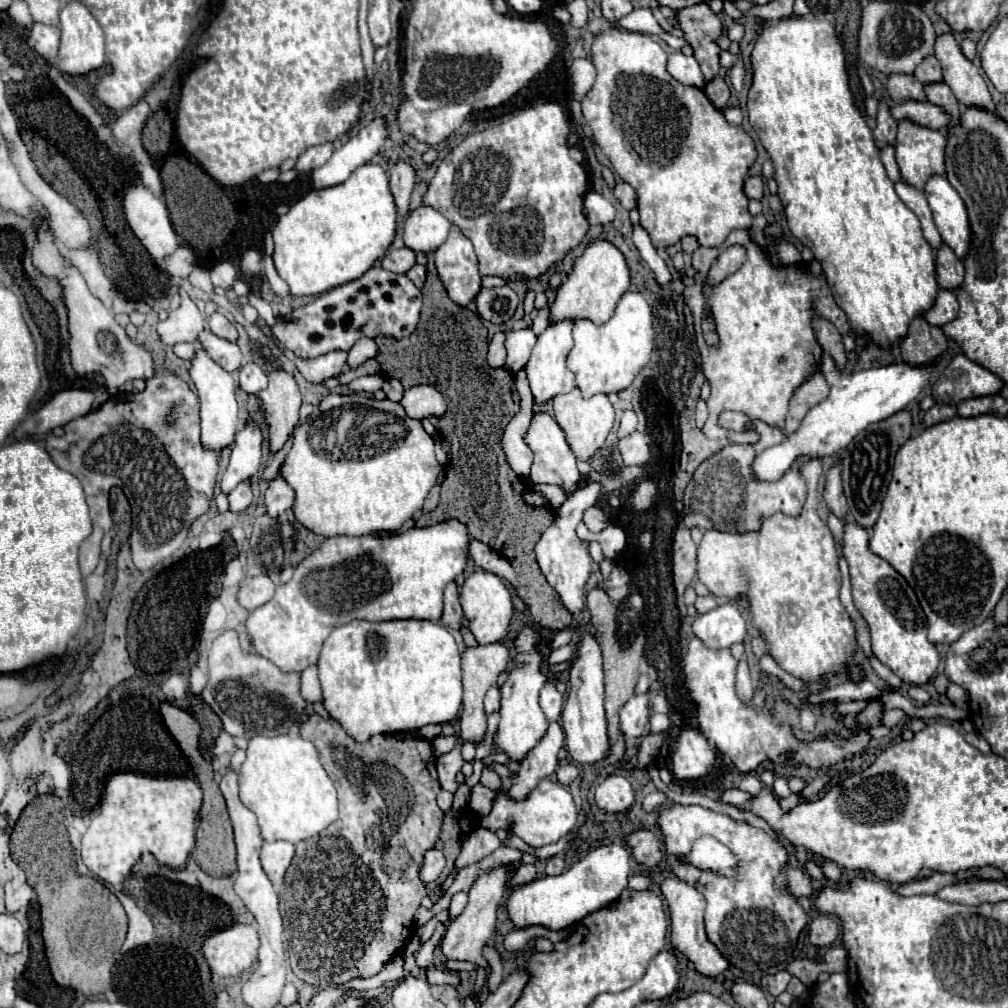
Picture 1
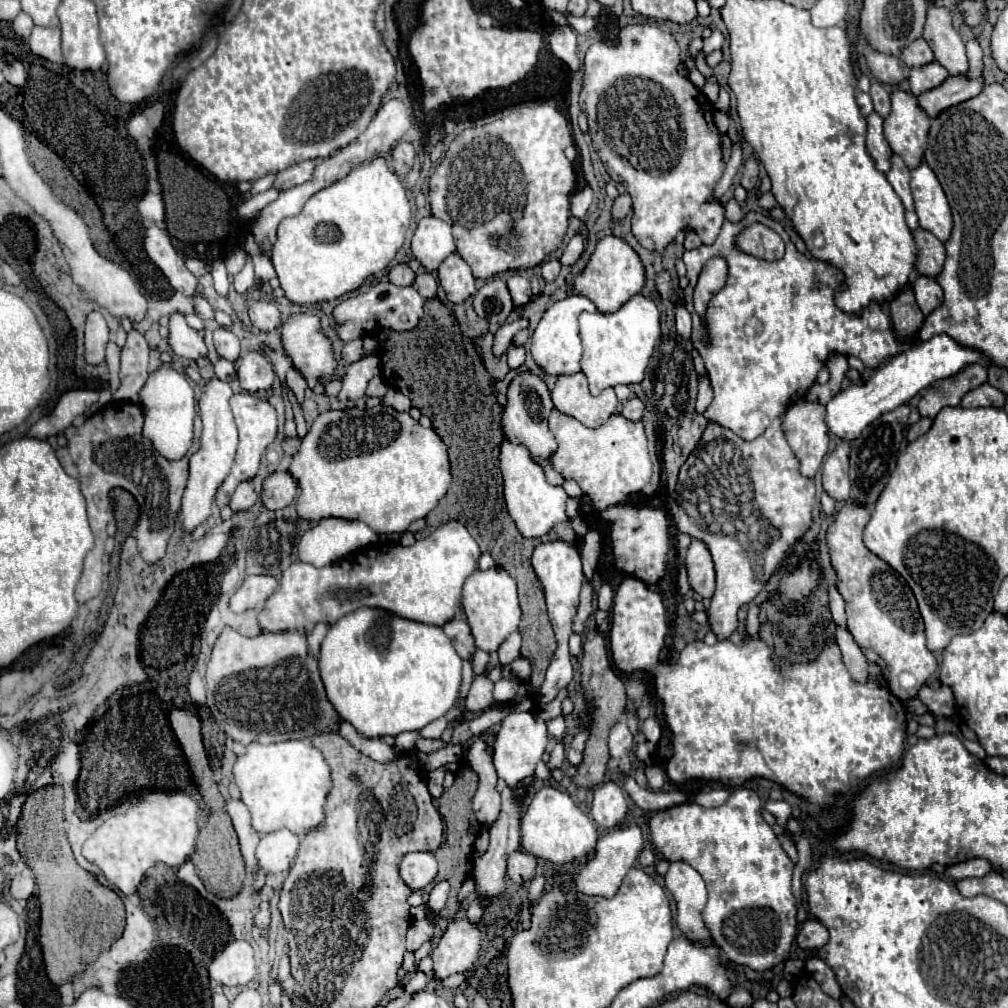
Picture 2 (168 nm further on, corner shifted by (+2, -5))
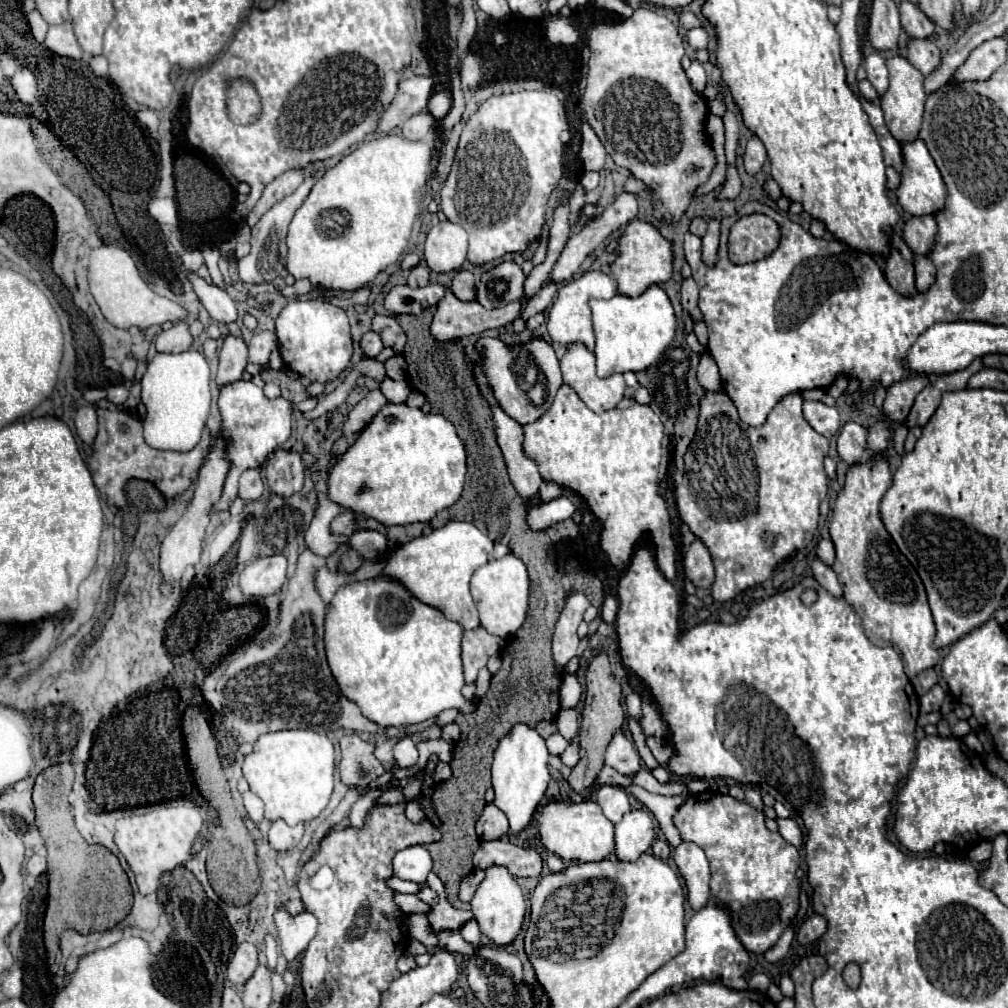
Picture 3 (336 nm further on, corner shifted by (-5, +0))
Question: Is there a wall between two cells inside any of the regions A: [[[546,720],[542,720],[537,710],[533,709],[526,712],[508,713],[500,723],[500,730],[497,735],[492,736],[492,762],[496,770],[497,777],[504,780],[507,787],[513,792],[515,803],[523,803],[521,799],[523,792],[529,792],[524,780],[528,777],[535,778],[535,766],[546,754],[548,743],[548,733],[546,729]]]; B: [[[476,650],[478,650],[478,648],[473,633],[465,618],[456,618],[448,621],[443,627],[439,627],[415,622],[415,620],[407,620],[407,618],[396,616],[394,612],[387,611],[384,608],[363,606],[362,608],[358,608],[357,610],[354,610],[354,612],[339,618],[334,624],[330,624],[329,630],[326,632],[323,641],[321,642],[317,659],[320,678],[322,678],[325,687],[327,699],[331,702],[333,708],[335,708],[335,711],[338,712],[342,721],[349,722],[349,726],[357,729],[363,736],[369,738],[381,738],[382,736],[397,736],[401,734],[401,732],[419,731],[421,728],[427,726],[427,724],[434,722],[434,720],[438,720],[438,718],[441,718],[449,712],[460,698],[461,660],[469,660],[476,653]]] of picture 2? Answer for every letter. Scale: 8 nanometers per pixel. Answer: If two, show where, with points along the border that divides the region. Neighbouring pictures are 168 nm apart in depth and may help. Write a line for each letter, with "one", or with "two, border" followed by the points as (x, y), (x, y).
A: one
B: two, border (443, 627), (442, 629), (454, 650), (462, 659)

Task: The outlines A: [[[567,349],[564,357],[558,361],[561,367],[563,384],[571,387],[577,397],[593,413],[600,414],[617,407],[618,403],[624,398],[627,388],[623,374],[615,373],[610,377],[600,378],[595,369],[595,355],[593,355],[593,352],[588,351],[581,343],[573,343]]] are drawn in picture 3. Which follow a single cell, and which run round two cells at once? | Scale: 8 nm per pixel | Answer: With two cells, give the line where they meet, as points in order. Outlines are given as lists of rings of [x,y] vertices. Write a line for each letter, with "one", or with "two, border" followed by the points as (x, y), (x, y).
A: one

